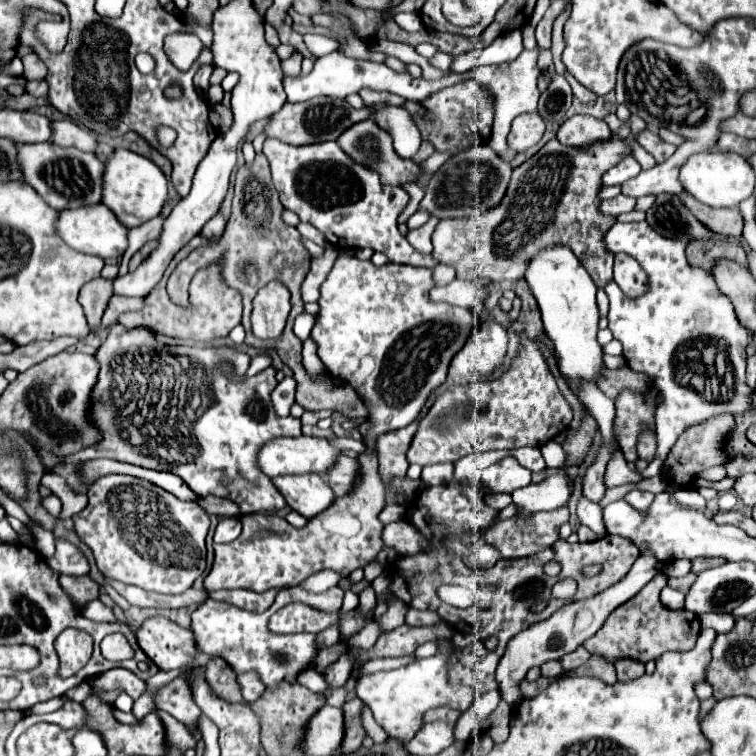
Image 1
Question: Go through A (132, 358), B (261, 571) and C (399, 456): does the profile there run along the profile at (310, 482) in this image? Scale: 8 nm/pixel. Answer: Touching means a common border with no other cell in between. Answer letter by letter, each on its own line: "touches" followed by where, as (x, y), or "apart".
A: touches (279, 491)
B: touches (325, 510)
C: apart

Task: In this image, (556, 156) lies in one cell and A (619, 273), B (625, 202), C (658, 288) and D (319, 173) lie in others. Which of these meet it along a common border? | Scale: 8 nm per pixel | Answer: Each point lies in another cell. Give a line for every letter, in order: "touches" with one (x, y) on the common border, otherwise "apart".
A: touches (612, 267)
B: touches (605, 212)
C: touches (604, 239)
D: touches (435, 257)

